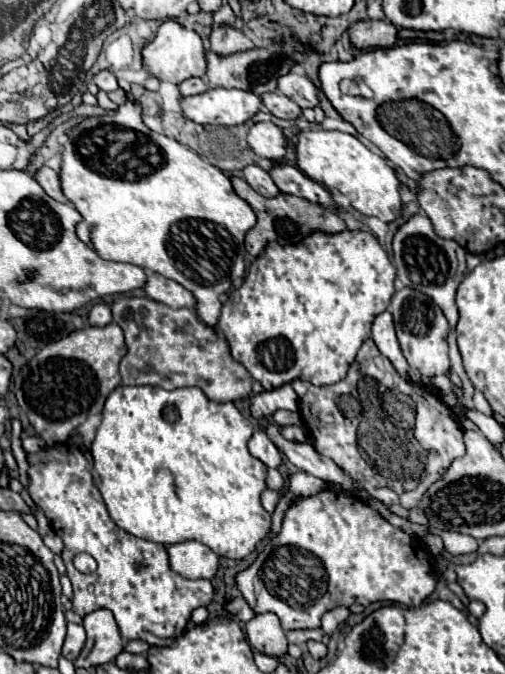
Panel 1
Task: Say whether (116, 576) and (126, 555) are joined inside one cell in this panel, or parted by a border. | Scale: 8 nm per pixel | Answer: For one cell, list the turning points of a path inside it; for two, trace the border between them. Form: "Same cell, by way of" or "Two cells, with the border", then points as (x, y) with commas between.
Same cell, by way of (118, 564)

